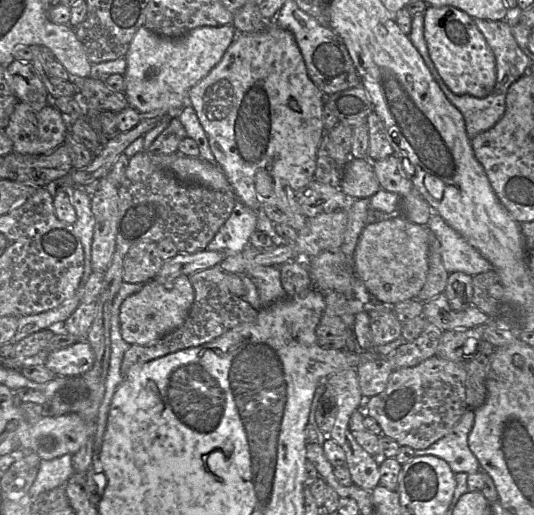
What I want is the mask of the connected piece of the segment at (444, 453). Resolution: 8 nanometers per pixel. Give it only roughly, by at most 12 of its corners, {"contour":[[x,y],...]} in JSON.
{"contour":[[474,410],[444,437],[415,456],[445,460],[454,474],[480,471],[468,446]]}

